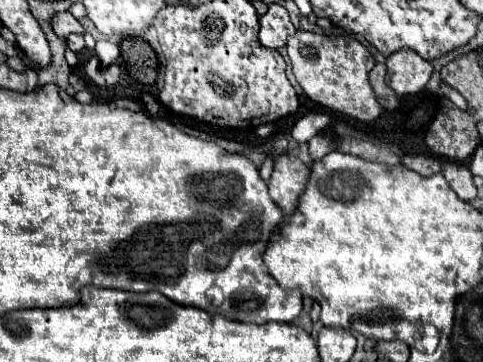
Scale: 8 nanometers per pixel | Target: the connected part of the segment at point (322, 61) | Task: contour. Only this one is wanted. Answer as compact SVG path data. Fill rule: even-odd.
M298 31L288 39L288 55L292 71L306 97L322 107L348 115L358 121L374 121L382 113L382 105L376 101L374 91L368 83L368 73L374 67L374 57L370 51L348 35L328 37L308 31Z

